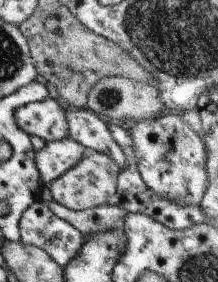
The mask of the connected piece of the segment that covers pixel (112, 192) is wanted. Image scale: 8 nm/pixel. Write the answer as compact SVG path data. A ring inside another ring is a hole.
M89 152L72 169L56 178L49 184L52 199L68 209L82 211L99 205L116 203L118 176L121 172L117 163L109 156L100 152Z

